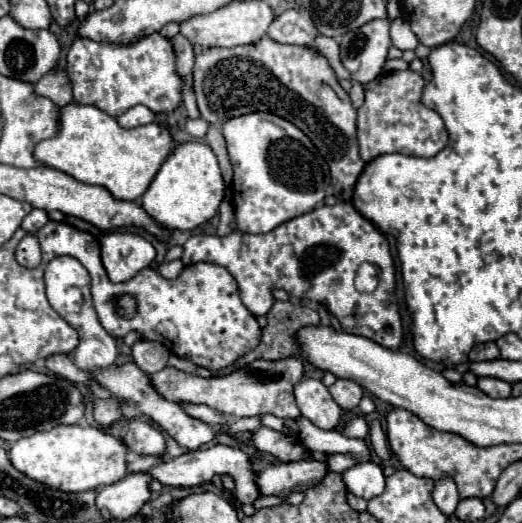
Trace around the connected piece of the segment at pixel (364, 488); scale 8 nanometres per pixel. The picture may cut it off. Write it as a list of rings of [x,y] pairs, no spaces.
[[[361,462],[343,472],[343,482],[349,492],[361,496],[365,500],[379,496],[385,490],[385,476],[379,464],[375,462]]]

